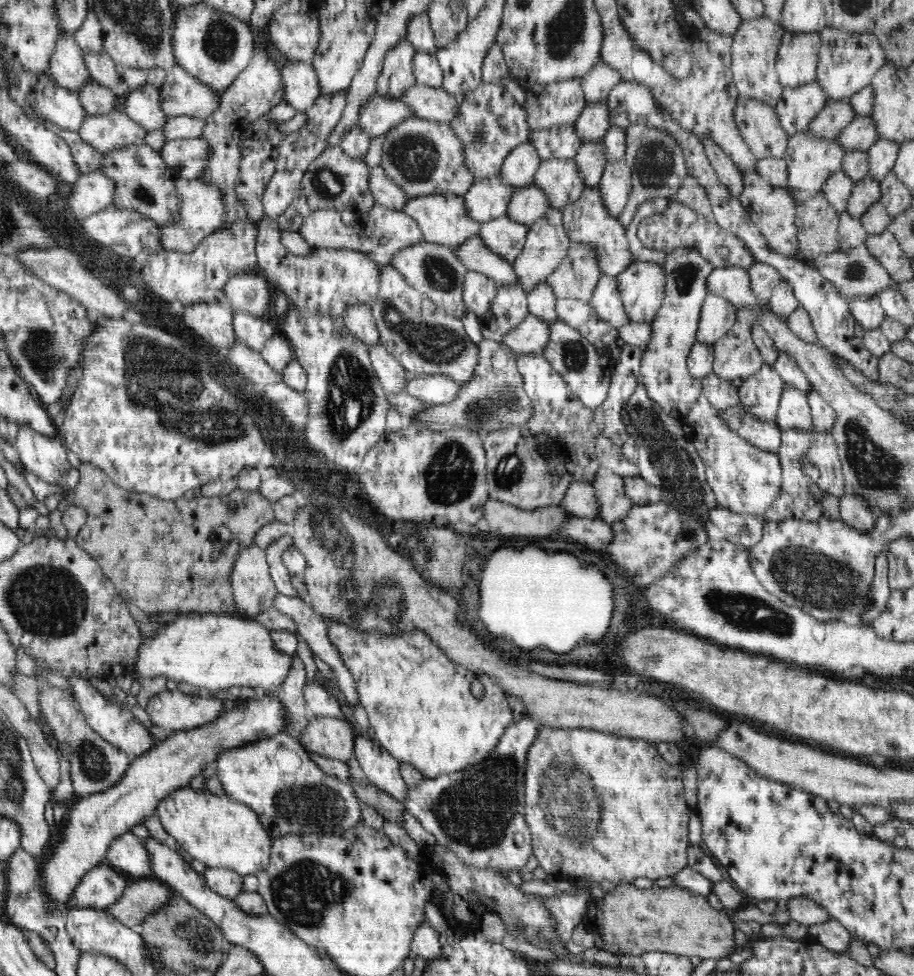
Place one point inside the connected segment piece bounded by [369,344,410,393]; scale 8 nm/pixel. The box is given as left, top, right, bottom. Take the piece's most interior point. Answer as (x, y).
(392, 375)

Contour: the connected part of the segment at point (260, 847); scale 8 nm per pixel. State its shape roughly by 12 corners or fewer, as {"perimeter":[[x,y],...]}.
{"perimeter":[[183,787],[158,803],[173,845],[243,877],[272,836],[228,795]]}

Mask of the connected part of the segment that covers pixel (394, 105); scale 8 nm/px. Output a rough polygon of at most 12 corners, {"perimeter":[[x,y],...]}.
{"perimeter":[[377,92],[362,105],[358,126],[385,135],[414,116],[401,99]]}

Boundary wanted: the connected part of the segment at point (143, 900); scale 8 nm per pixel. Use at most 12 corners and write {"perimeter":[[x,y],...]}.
{"perimeter":[[158,880],[127,886],[105,911],[137,928],[167,905],[172,889]]}

